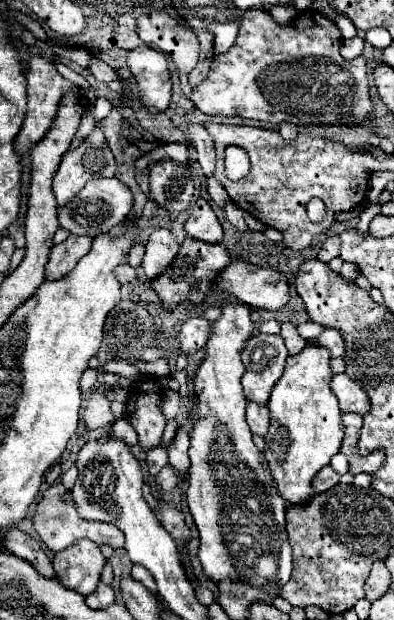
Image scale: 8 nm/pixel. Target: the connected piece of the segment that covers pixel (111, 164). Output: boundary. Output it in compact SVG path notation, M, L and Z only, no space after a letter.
M95 121L95 129L81 141L81 145L63 155L63 161L53 177L57 203L67 203L89 179L113 177L115 169L115 159L101 131L101 123Z

